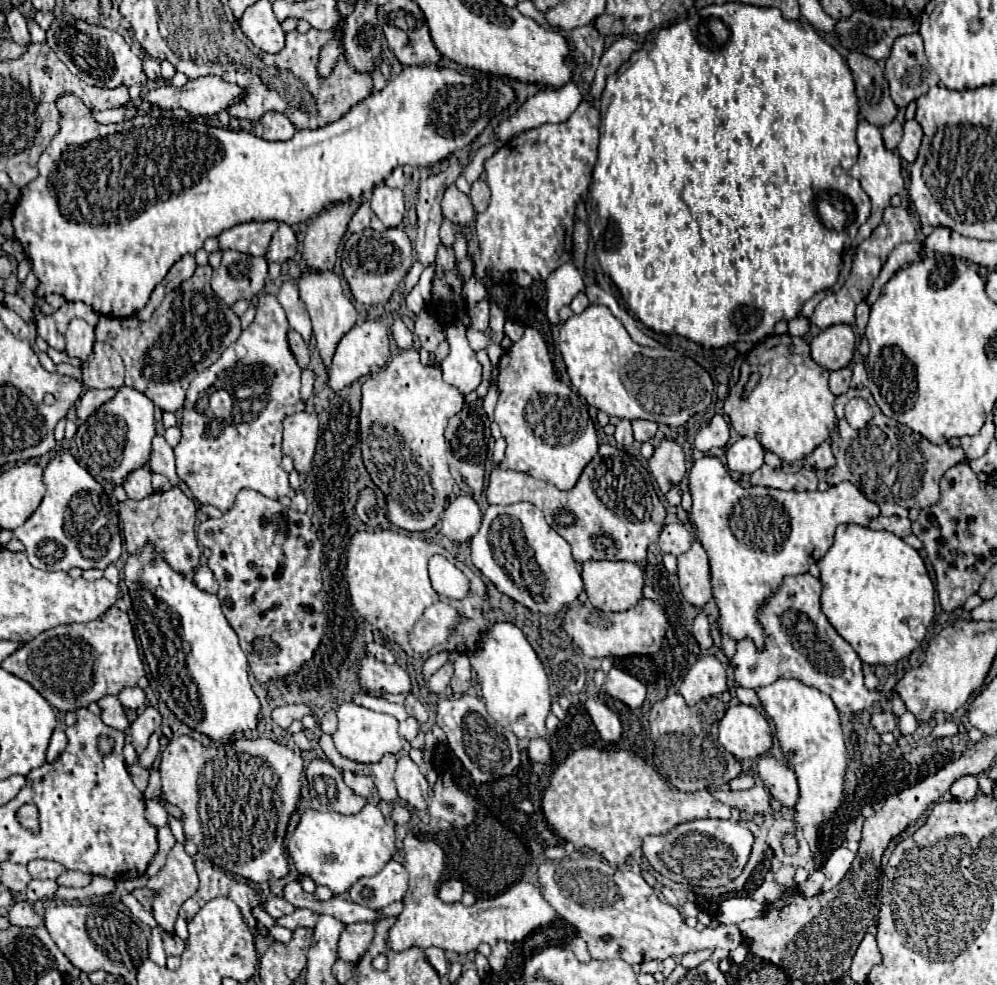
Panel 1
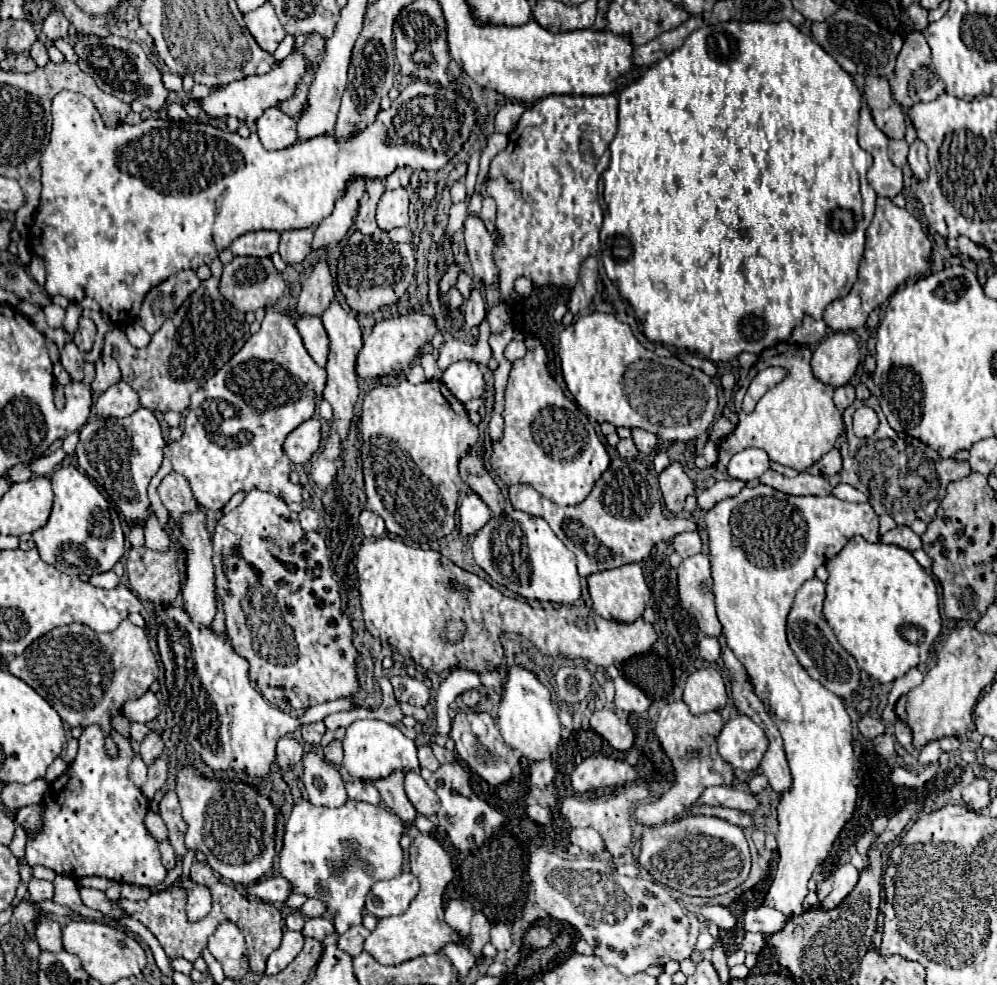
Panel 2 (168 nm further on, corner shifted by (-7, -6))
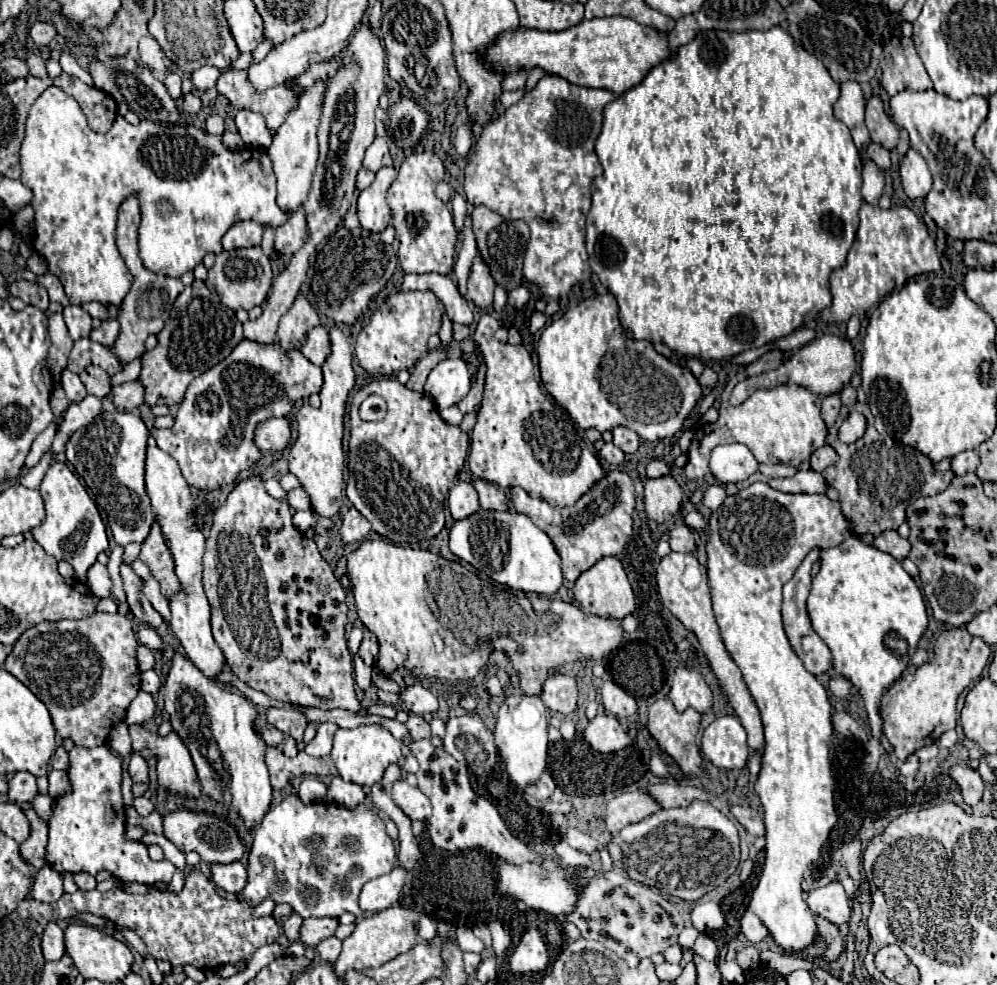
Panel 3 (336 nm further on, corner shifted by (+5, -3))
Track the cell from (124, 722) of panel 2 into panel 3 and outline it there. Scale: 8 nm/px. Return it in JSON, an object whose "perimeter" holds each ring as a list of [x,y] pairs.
{"perimeter":[[[120,721],[120,725],[112,727],[112,733],[108,735],[108,745],[118,751],[120,755],[130,755],[132,747],[130,747],[130,735],[128,735],[128,725],[124,721]]]}

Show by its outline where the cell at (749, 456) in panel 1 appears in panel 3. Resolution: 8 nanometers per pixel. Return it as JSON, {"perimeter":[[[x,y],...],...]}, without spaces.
{"perimeter":[[[718,445],[712,451],[710,471],[720,483],[738,483],[758,471],[758,461],[746,445]]]}

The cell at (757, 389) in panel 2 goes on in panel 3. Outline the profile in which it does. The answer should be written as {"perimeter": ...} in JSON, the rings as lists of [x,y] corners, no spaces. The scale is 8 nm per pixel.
{"perimeter":[[[822,335],[822,337],[806,343],[798,353],[794,353],[794,355],[792,355],[786,363],[782,363],[778,369],[740,381],[740,383],[734,387],[734,391],[732,391],[730,403],[732,403],[732,405],[740,405],[740,403],[744,403],[744,401],[748,399],[748,395],[750,395],[754,389],[774,387],[774,385],[778,385],[778,383],[782,383],[782,381],[802,385],[802,387],[810,389],[812,393],[824,397],[824,395],[828,395],[828,393],[840,391],[846,383],[850,383],[850,377],[852,377],[852,373],[854,373],[854,367],[856,367],[856,361],[854,361],[854,349],[852,349],[850,341],[848,341],[848,339],[842,339],[842,337],[836,337],[836,335]]]}

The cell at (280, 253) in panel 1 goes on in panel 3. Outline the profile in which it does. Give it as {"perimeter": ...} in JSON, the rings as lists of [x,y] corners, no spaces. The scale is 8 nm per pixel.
{"perimeter":[[[298,209],[290,215],[290,219],[274,229],[274,249],[280,255],[294,255],[306,241],[306,217],[304,211]]]}

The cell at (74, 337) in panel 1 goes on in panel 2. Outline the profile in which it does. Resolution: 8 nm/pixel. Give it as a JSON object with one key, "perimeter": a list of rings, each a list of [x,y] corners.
{"perimeter":[[[80,318],[80,324],[78,324],[78,330],[74,334],[74,342],[78,346],[80,352],[90,352],[92,350],[92,344],[94,344],[94,338],[96,338],[96,326],[90,318]]]}

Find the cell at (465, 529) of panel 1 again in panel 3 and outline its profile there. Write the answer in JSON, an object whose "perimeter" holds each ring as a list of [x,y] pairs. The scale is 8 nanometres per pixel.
{"perimeter":[[[458,481],[450,489],[448,507],[450,507],[450,513],[452,513],[454,521],[460,521],[460,519],[476,513],[480,509],[480,505],[478,505],[478,495],[476,495],[474,487],[466,481]]]}

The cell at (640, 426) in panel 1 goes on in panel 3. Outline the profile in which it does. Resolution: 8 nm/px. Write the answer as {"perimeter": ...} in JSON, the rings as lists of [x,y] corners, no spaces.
{"perimeter":[[[616,427],[614,431],[614,443],[624,451],[624,453],[636,453],[638,451],[638,443],[640,443],[640,437],[628,429],[628,427]]]}

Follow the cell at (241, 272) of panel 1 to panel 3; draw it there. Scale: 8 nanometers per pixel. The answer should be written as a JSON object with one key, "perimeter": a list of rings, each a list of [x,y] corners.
{"perimeter":[[[248,247],[248,249],[234,249],[234,251],[222,251],[216,257],[214,267],[208,269],[206,279],[208,289],[218,293],[220,301],[228,305],[230,309],[252,309],[256,305],[262,305],[270,285],[272,285],[272,267],[270,259],[262,253],[260,247]]]}

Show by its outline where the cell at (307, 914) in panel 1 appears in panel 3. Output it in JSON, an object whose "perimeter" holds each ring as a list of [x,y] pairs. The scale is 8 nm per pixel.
{"perimeter":[[[310,917],[300,927],[300,941],[308,947],[316,947],[326,937],[332,937],[338,927],[338,919],[332,917]]]}

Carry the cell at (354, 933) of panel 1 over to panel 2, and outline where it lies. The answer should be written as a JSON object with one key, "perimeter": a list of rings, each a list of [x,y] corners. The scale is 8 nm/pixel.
{"perimeter":[[[362,924],[360,926],[352,926],[348,932],[344,932],[338,938],[338,948],[348,952],[350,956],[358,956],[364,950],[364,940],[368,938],[370,930],[366,930]]]}

